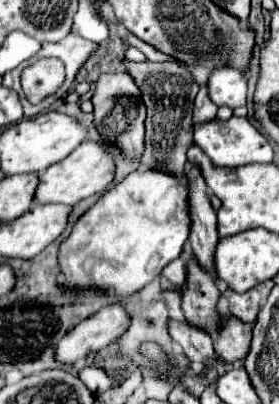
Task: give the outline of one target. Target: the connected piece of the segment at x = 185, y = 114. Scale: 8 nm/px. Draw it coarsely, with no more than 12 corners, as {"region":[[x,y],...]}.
{"region":[[123,62],[143,92],[143,164],[183,174],[193,144],[191,70]]}

